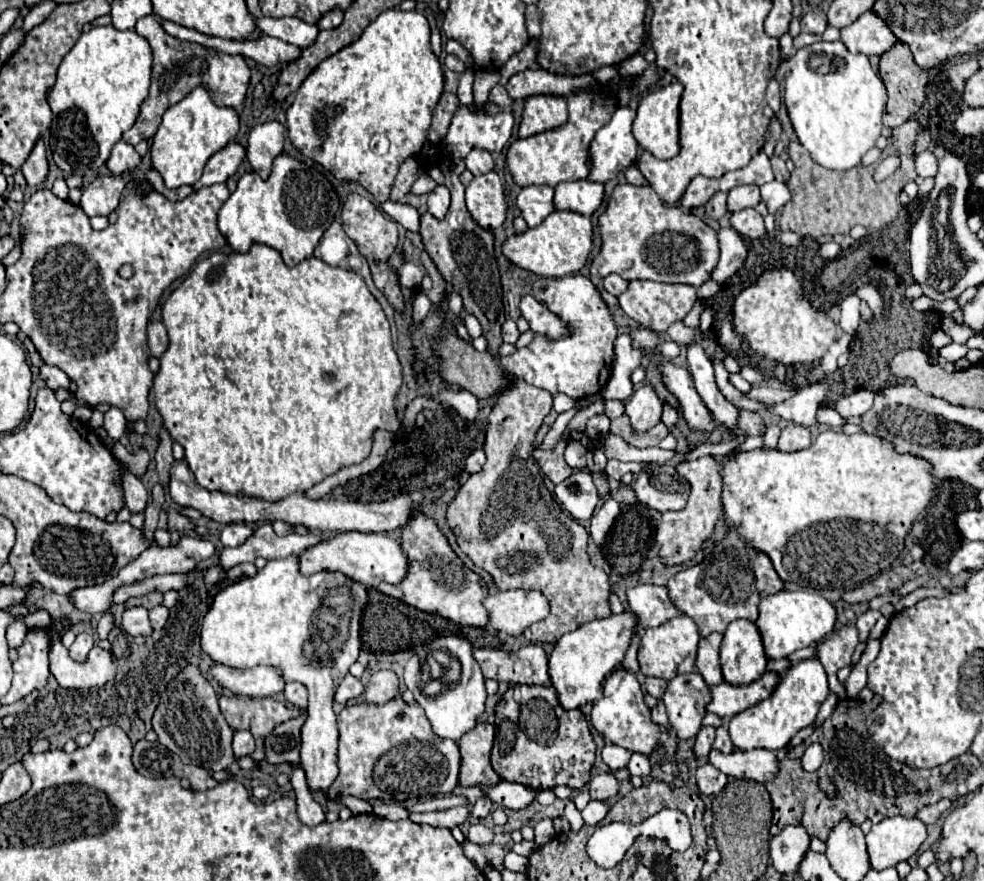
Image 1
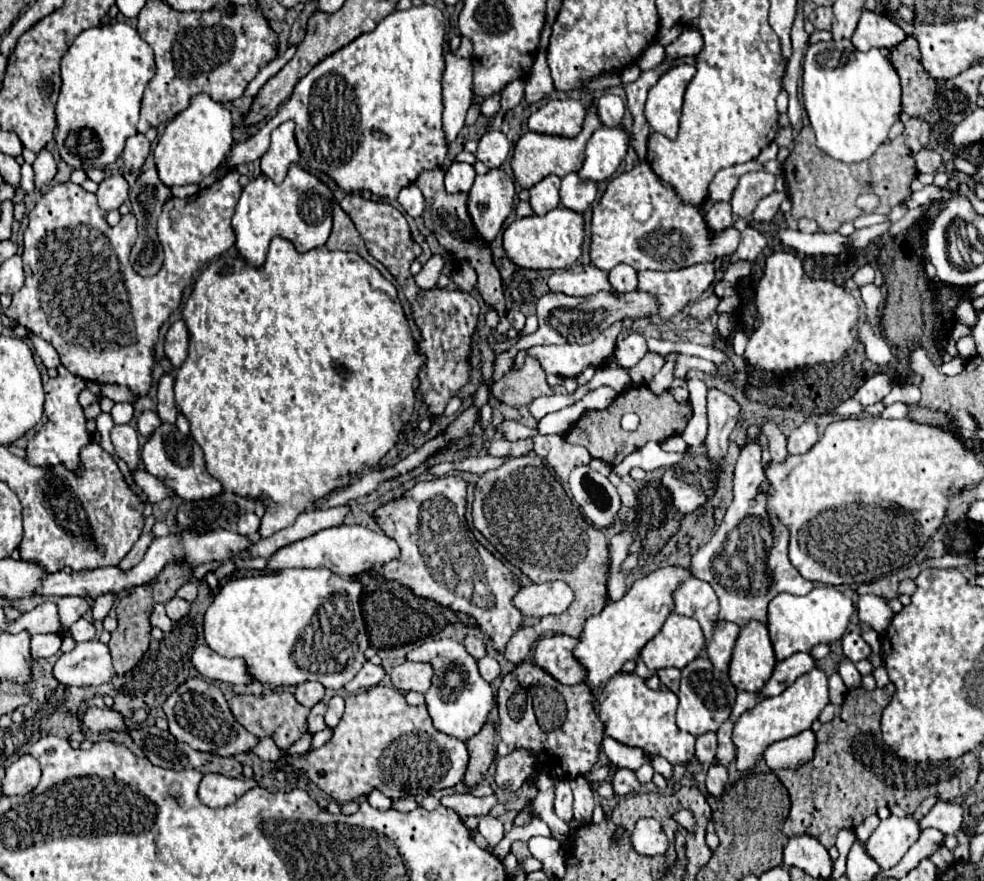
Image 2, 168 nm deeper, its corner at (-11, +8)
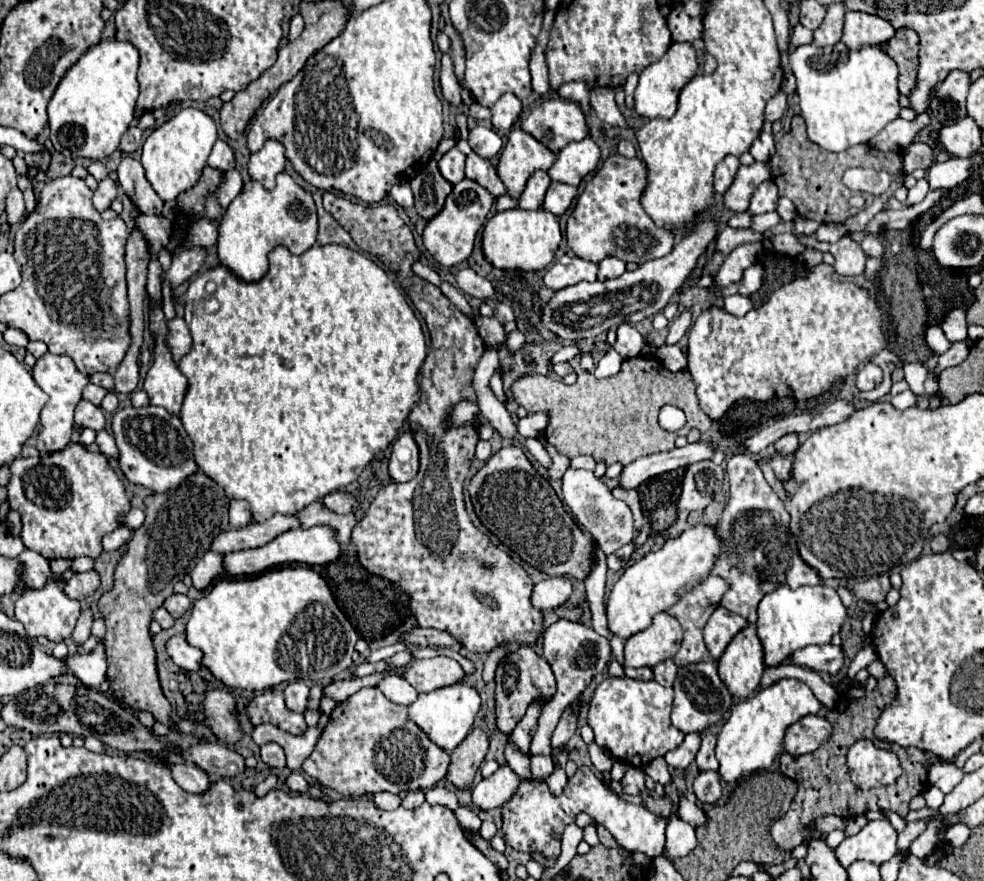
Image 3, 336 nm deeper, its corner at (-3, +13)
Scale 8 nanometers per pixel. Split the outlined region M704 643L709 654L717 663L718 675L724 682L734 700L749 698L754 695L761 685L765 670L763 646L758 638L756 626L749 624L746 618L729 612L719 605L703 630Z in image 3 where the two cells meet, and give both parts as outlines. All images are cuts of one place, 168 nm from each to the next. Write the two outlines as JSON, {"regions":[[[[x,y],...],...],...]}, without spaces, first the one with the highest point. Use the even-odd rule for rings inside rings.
{"regions":[[[[719,605],[714,610],[703,630],[703,637],[709,654],[714,657],[715,662],[720,659],[732,638],[746,626],[749,626],[746,618],[729,612],[724,606]]],[[[749,624],[740,630],[716,663],[720,680],[734,700],[754,695],[765,670],[763,646],[756,626]]]]}

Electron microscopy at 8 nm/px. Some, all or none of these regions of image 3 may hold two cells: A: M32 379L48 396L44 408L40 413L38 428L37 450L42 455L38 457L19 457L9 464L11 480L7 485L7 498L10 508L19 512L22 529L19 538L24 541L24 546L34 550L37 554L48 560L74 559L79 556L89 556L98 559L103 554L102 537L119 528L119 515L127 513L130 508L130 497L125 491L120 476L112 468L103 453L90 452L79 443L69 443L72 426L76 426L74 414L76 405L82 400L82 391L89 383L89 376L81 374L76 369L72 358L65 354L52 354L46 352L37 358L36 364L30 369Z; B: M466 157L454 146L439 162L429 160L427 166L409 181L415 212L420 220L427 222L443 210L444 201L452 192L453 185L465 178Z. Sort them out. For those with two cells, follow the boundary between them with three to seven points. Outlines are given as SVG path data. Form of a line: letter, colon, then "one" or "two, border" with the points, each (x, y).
A: two, border (69, 443), (59, 450), (42, 454)
B: two, border (437, 162), (441, 175), (453, 184)

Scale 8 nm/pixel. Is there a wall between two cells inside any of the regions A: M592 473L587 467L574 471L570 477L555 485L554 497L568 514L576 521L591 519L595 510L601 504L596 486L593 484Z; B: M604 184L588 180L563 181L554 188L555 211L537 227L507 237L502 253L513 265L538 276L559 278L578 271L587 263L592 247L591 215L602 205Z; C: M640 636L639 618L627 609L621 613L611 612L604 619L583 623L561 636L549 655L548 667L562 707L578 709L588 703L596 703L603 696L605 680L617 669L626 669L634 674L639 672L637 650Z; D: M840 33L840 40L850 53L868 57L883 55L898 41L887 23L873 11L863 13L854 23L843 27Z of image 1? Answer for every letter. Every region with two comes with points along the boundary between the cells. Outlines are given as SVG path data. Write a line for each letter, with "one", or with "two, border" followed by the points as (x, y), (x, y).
A: one
B: two, border (555, 210), (572, 210), (589, 218)
C: two, border (638, 631), (631, 638), (630, 645), (620, 662), (621, 667)
D: one

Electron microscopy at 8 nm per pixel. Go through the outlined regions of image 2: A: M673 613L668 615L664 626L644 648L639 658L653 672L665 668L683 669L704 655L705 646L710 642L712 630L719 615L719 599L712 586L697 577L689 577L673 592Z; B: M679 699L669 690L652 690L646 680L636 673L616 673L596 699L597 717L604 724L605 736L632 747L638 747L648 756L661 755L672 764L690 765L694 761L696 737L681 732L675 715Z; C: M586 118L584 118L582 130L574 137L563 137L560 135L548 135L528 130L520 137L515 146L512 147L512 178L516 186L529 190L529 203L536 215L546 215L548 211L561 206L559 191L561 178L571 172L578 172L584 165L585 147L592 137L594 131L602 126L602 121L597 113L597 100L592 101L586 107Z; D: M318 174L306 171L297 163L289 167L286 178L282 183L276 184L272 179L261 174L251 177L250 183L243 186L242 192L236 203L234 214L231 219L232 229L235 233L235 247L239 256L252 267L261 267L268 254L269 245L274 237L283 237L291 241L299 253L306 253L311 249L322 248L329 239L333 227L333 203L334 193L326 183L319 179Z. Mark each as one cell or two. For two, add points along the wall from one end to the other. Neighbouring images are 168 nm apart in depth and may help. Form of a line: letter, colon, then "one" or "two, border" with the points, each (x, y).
A: two, border (673, 612), (691, 616), (699, 624), (707, 641)
B: one
C: two, border (560, 178), (556, 174), (548, 174), (528, 189)
D: one

